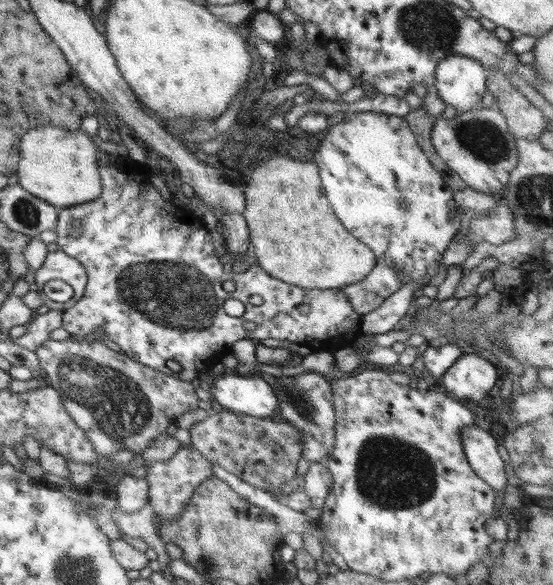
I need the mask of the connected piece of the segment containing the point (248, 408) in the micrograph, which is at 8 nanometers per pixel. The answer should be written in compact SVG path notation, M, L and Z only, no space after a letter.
M223 374L214 380L210 397L234 413L271 418L279 408L274 388L258 375Z

